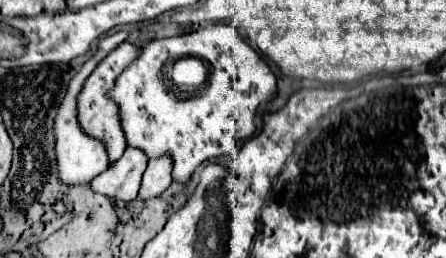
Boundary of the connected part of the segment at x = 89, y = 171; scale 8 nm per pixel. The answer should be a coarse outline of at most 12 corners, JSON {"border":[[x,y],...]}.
{"border":[[128,33],[106,35],[68,83],[54,119],[62,185],[90,185],[108,167],[98,139],[82,133],[76,97],[94,67]]}

